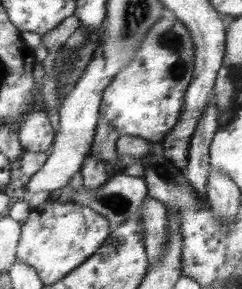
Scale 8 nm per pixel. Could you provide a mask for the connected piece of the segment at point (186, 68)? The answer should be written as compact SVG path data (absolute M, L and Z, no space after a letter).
M164 16L142 42L136 60L106 90L102 104L105 116L123 136L135 135L163 144L181 118L195 64L196 45L188 27L175 16Z

